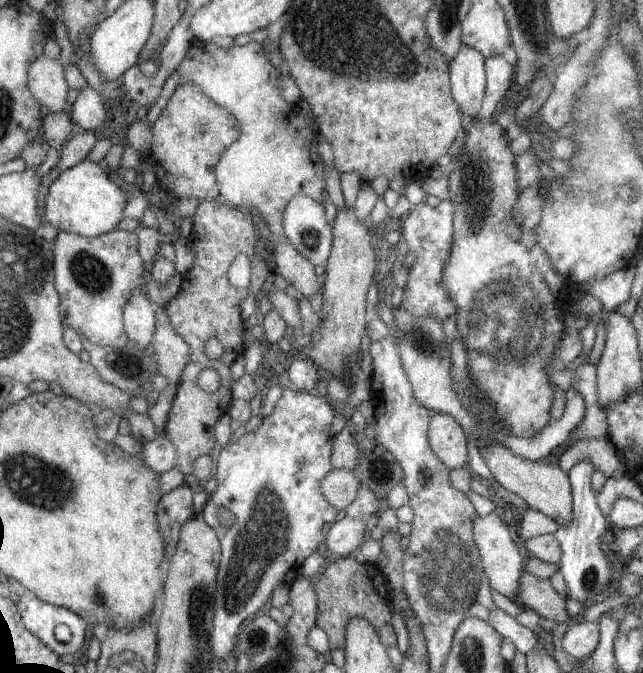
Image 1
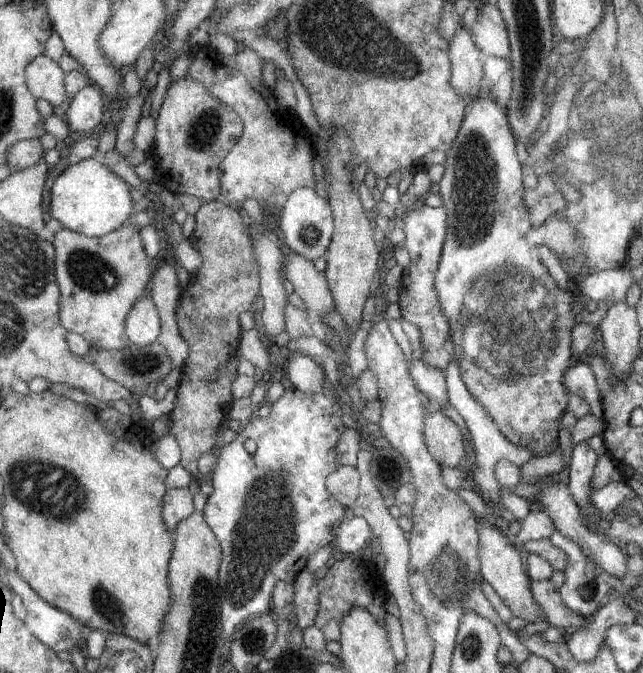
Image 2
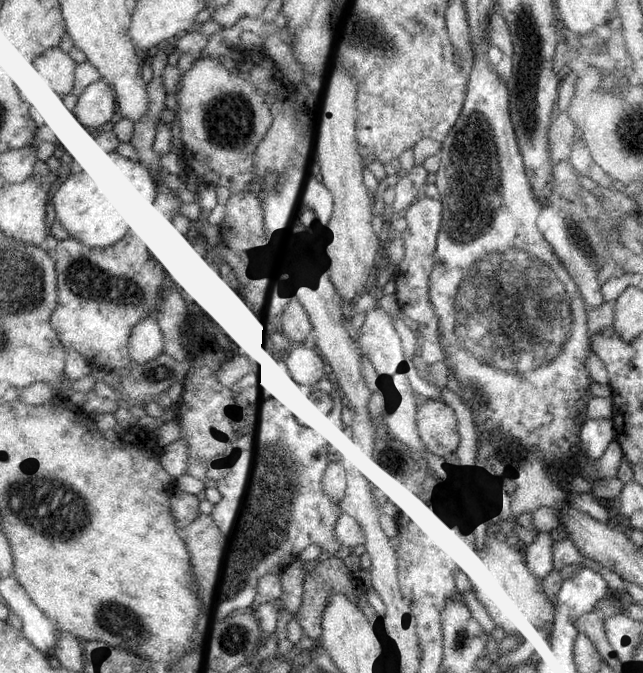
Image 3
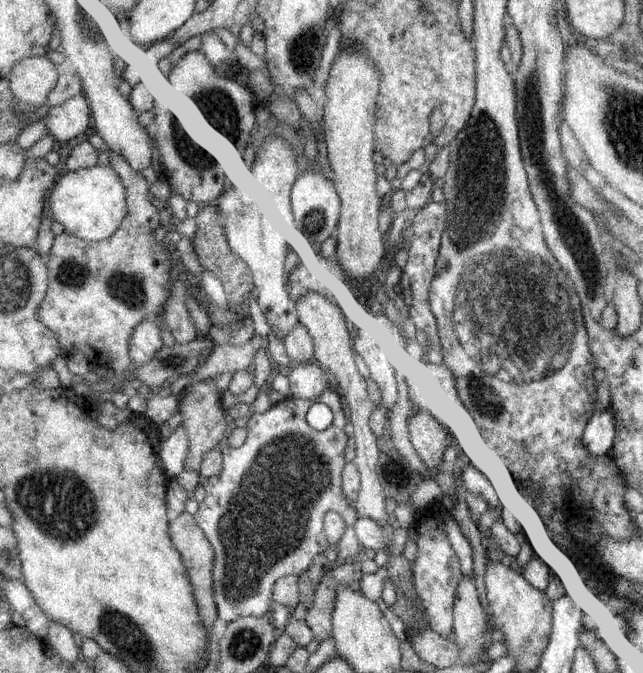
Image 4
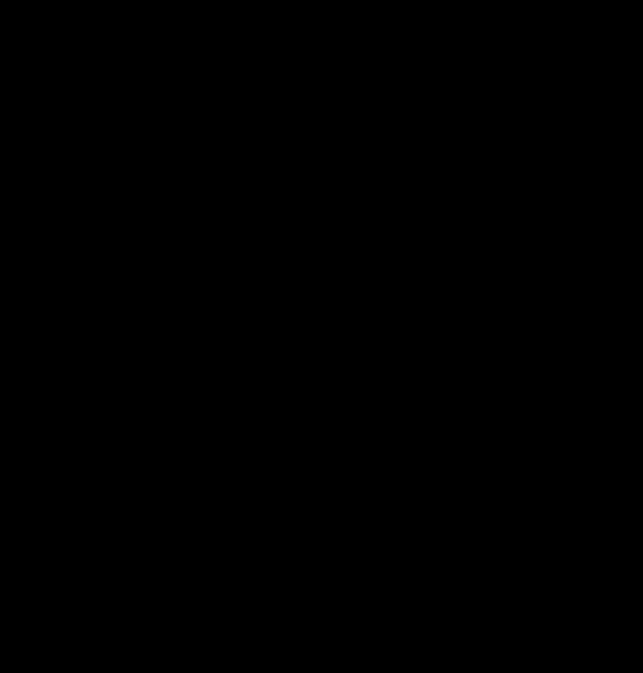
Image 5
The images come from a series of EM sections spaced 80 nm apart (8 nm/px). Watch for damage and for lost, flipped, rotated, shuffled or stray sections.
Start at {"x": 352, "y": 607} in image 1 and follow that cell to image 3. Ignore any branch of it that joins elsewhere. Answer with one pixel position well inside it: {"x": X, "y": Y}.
{"x": 332, "y": 577}

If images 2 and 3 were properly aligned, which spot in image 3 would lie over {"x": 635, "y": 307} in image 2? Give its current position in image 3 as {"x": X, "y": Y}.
{"x": 642, "y": 296}

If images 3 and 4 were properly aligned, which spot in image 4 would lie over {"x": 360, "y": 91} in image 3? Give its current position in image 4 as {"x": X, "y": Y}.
{"x": 372, "y": 98}

